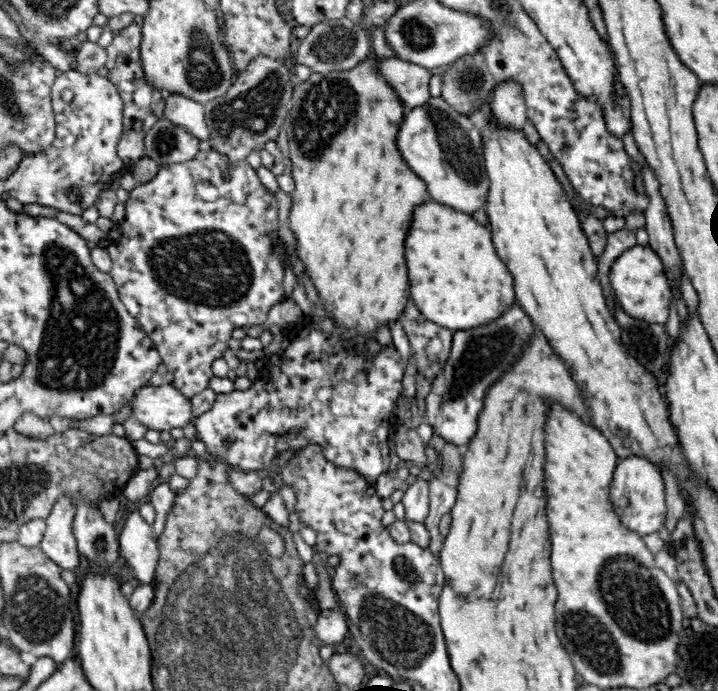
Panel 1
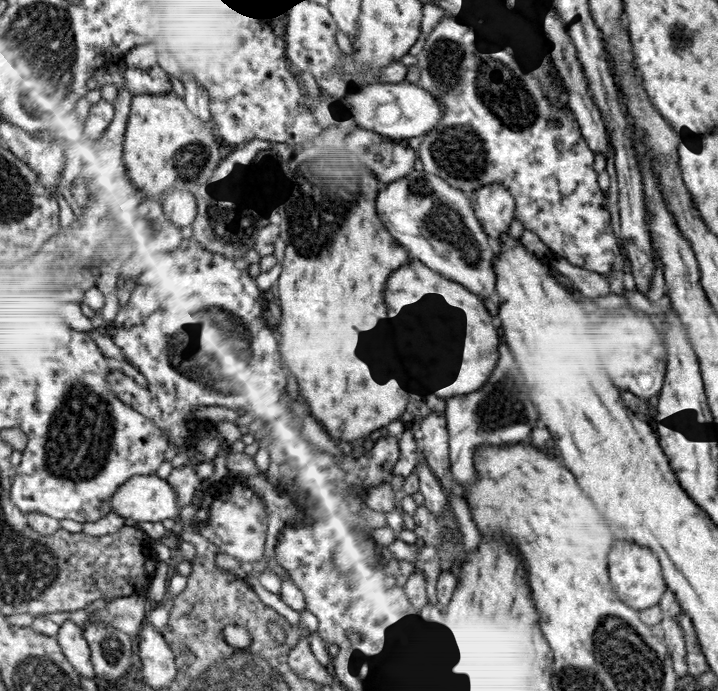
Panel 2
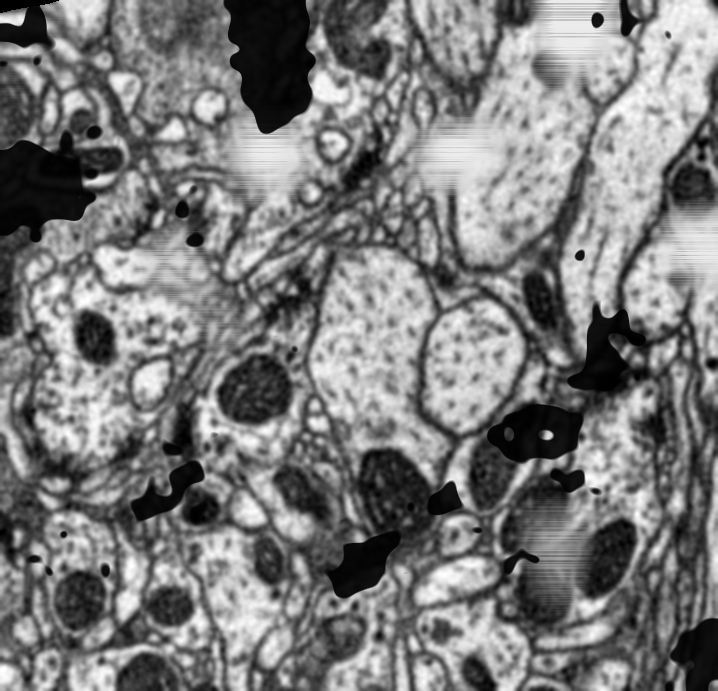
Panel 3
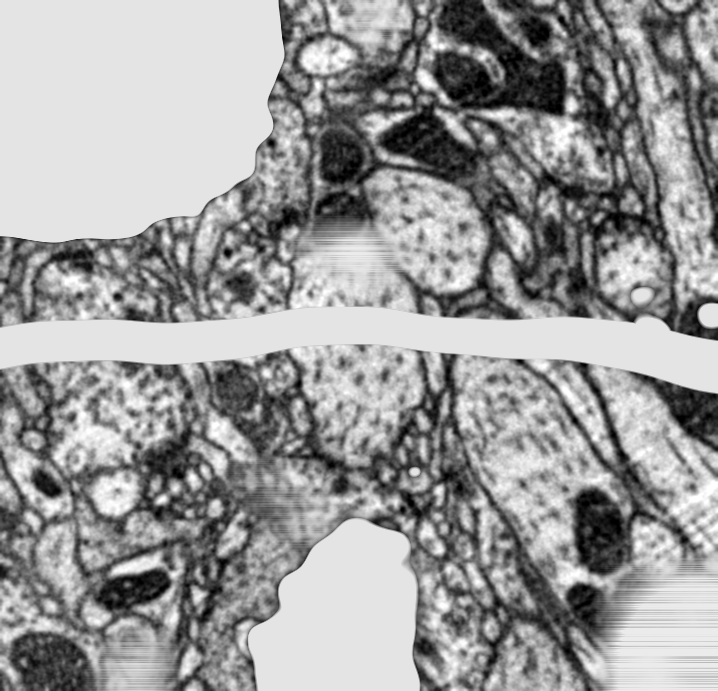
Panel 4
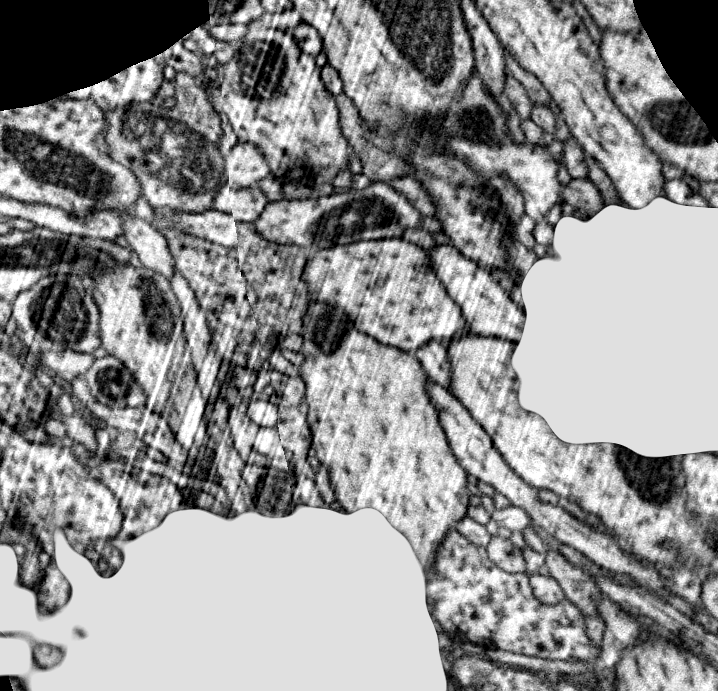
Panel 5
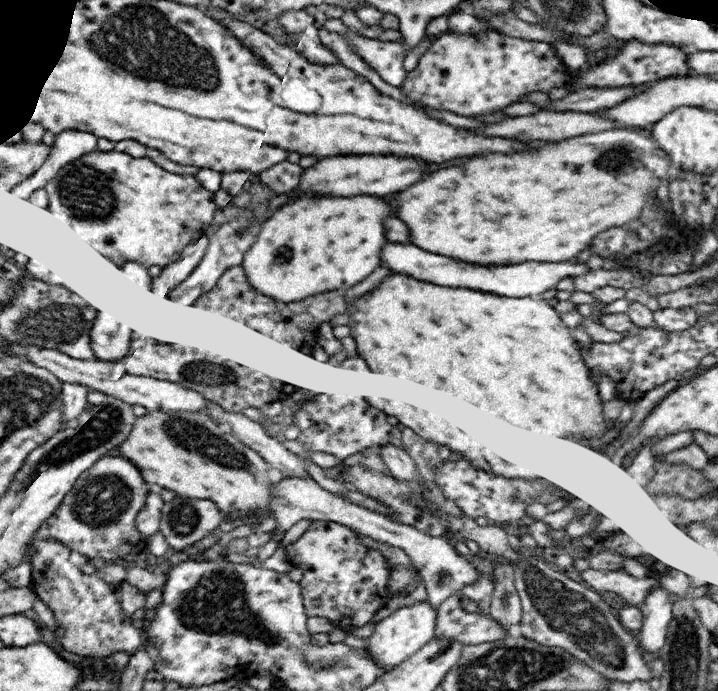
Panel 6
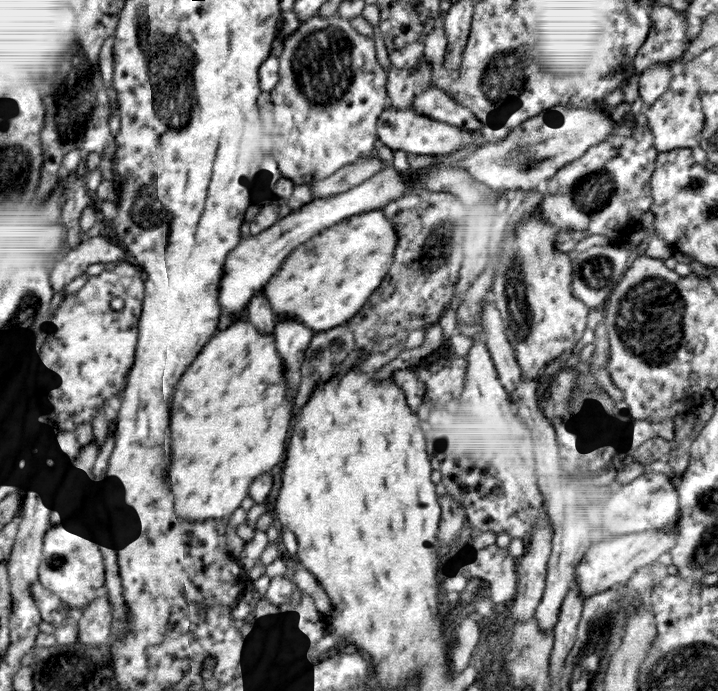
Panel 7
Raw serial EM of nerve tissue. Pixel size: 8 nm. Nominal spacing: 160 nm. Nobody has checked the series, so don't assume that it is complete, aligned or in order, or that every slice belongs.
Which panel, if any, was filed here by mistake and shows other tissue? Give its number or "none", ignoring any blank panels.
none

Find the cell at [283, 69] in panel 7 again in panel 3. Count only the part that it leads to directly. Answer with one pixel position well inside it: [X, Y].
[484, 655]

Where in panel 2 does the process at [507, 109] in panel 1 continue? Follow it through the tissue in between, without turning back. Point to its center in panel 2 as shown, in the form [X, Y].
[492, 204]

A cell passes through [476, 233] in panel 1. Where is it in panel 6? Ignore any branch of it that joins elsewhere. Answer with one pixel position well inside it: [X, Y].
[313, 243]

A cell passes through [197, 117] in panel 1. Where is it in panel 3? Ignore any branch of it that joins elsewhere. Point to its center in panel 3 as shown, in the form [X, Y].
[246, 508]

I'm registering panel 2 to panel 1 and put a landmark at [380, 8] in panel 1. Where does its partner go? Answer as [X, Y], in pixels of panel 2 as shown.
[369, 79]

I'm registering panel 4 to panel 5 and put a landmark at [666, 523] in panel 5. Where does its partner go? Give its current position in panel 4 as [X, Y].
[592, 576]

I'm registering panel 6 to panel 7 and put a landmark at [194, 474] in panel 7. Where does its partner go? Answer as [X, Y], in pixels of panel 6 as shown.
[542, 214]

